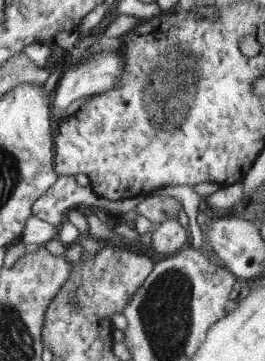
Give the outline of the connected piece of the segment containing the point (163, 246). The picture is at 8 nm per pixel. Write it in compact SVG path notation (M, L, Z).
M178 217L160 224L152 235L152 247L158 253L156 256L172 257L172 254L180 251L188 241L186 232L187 230L180 225Z

